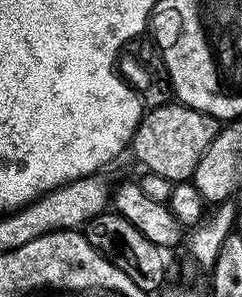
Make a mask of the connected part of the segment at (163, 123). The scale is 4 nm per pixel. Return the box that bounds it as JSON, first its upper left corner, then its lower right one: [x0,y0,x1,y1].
[130,103,222,183]

